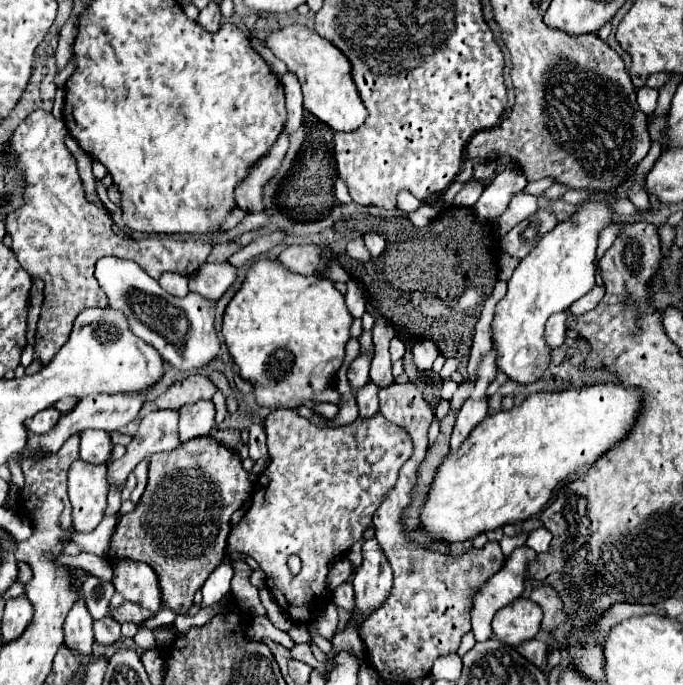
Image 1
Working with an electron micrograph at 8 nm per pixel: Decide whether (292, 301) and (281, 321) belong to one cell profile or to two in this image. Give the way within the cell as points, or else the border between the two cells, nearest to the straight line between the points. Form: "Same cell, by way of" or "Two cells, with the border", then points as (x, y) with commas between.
Same cell, by way of (294, 315)

